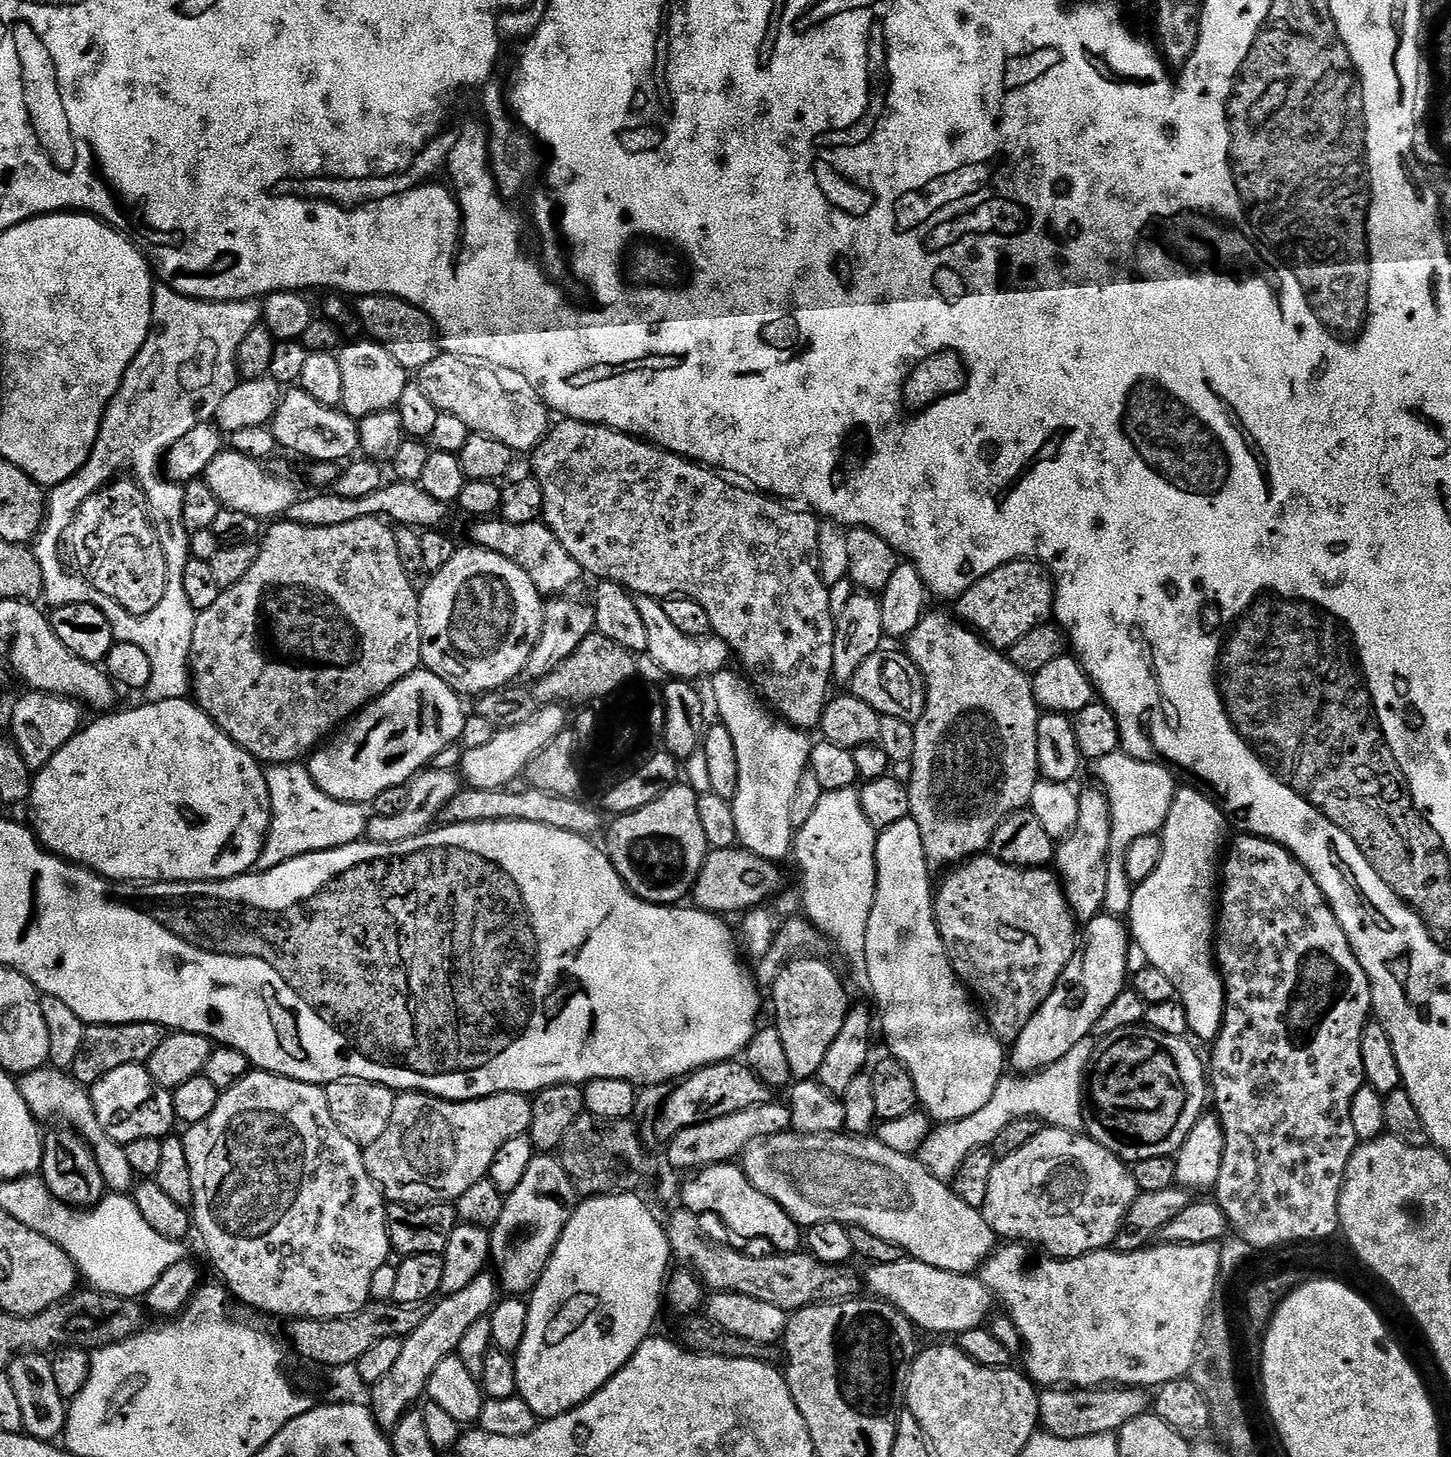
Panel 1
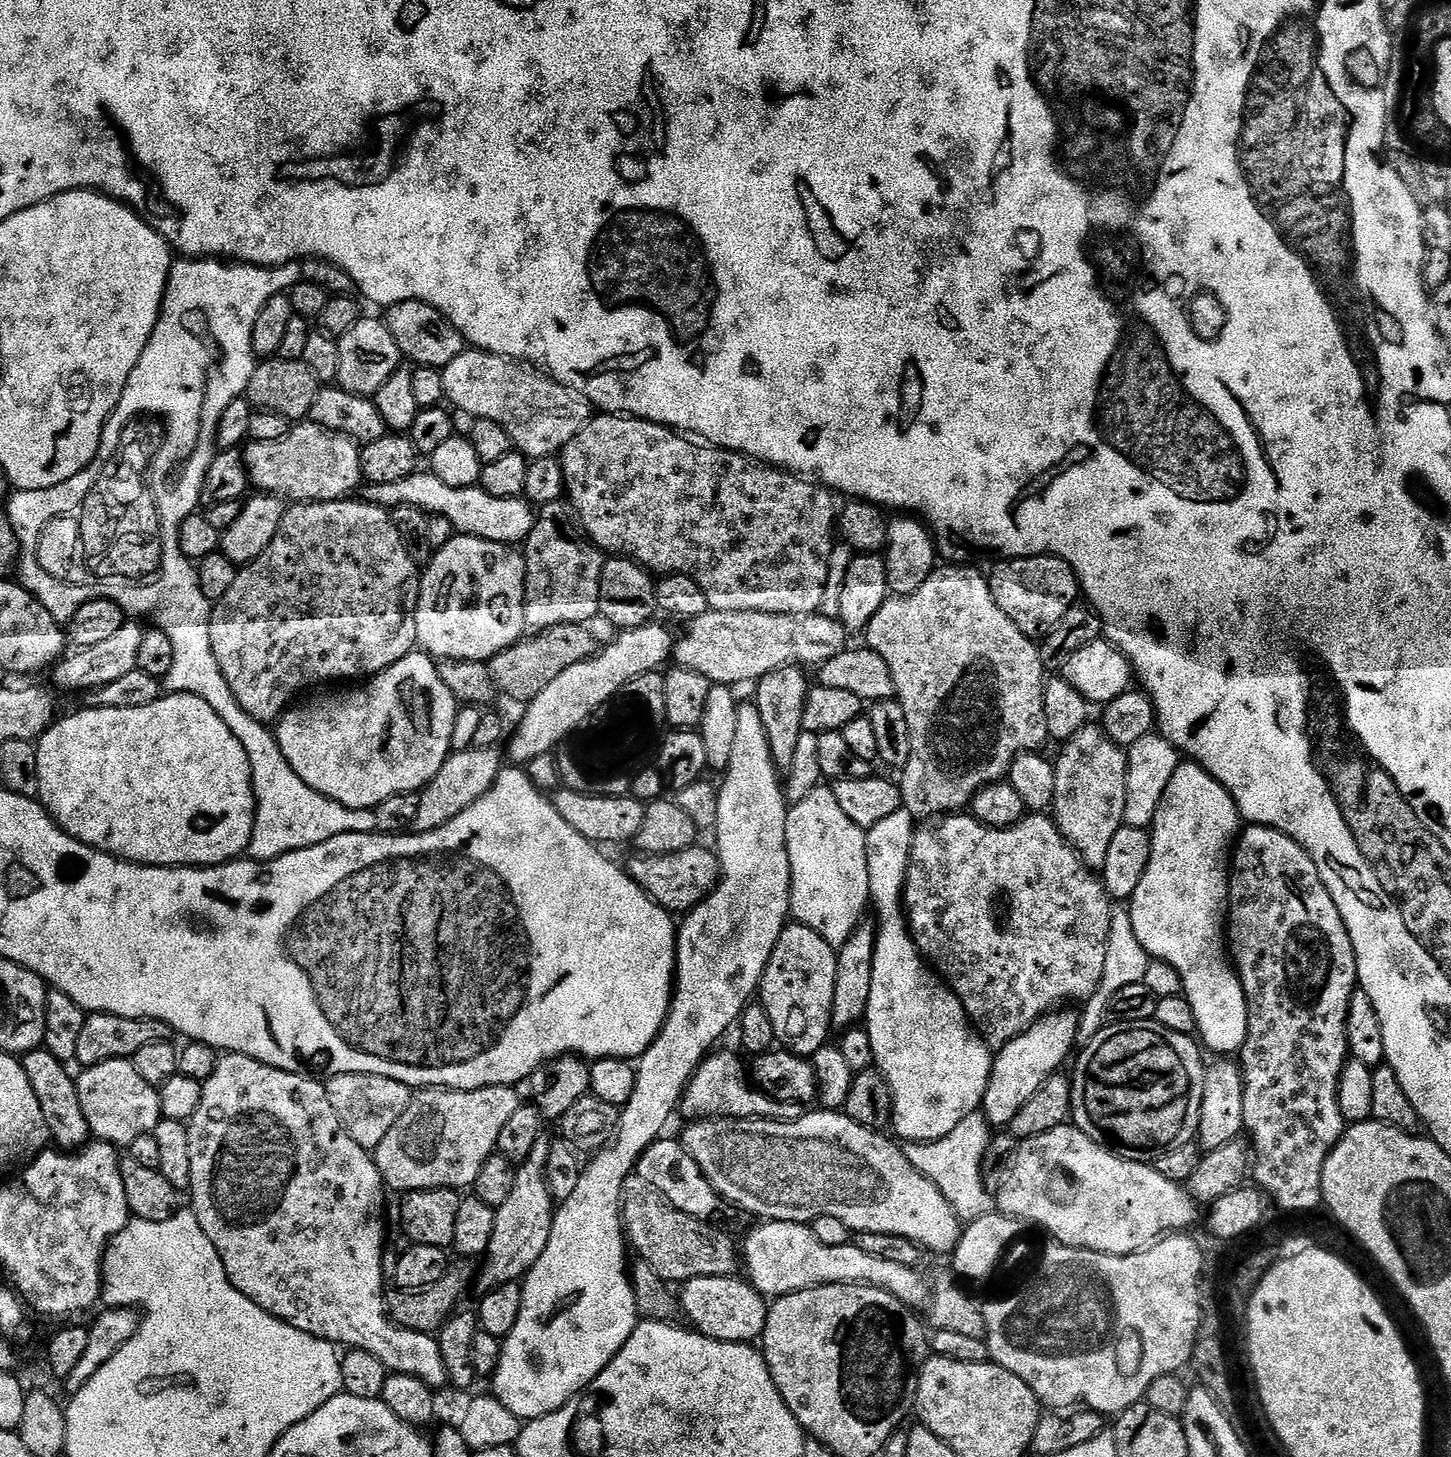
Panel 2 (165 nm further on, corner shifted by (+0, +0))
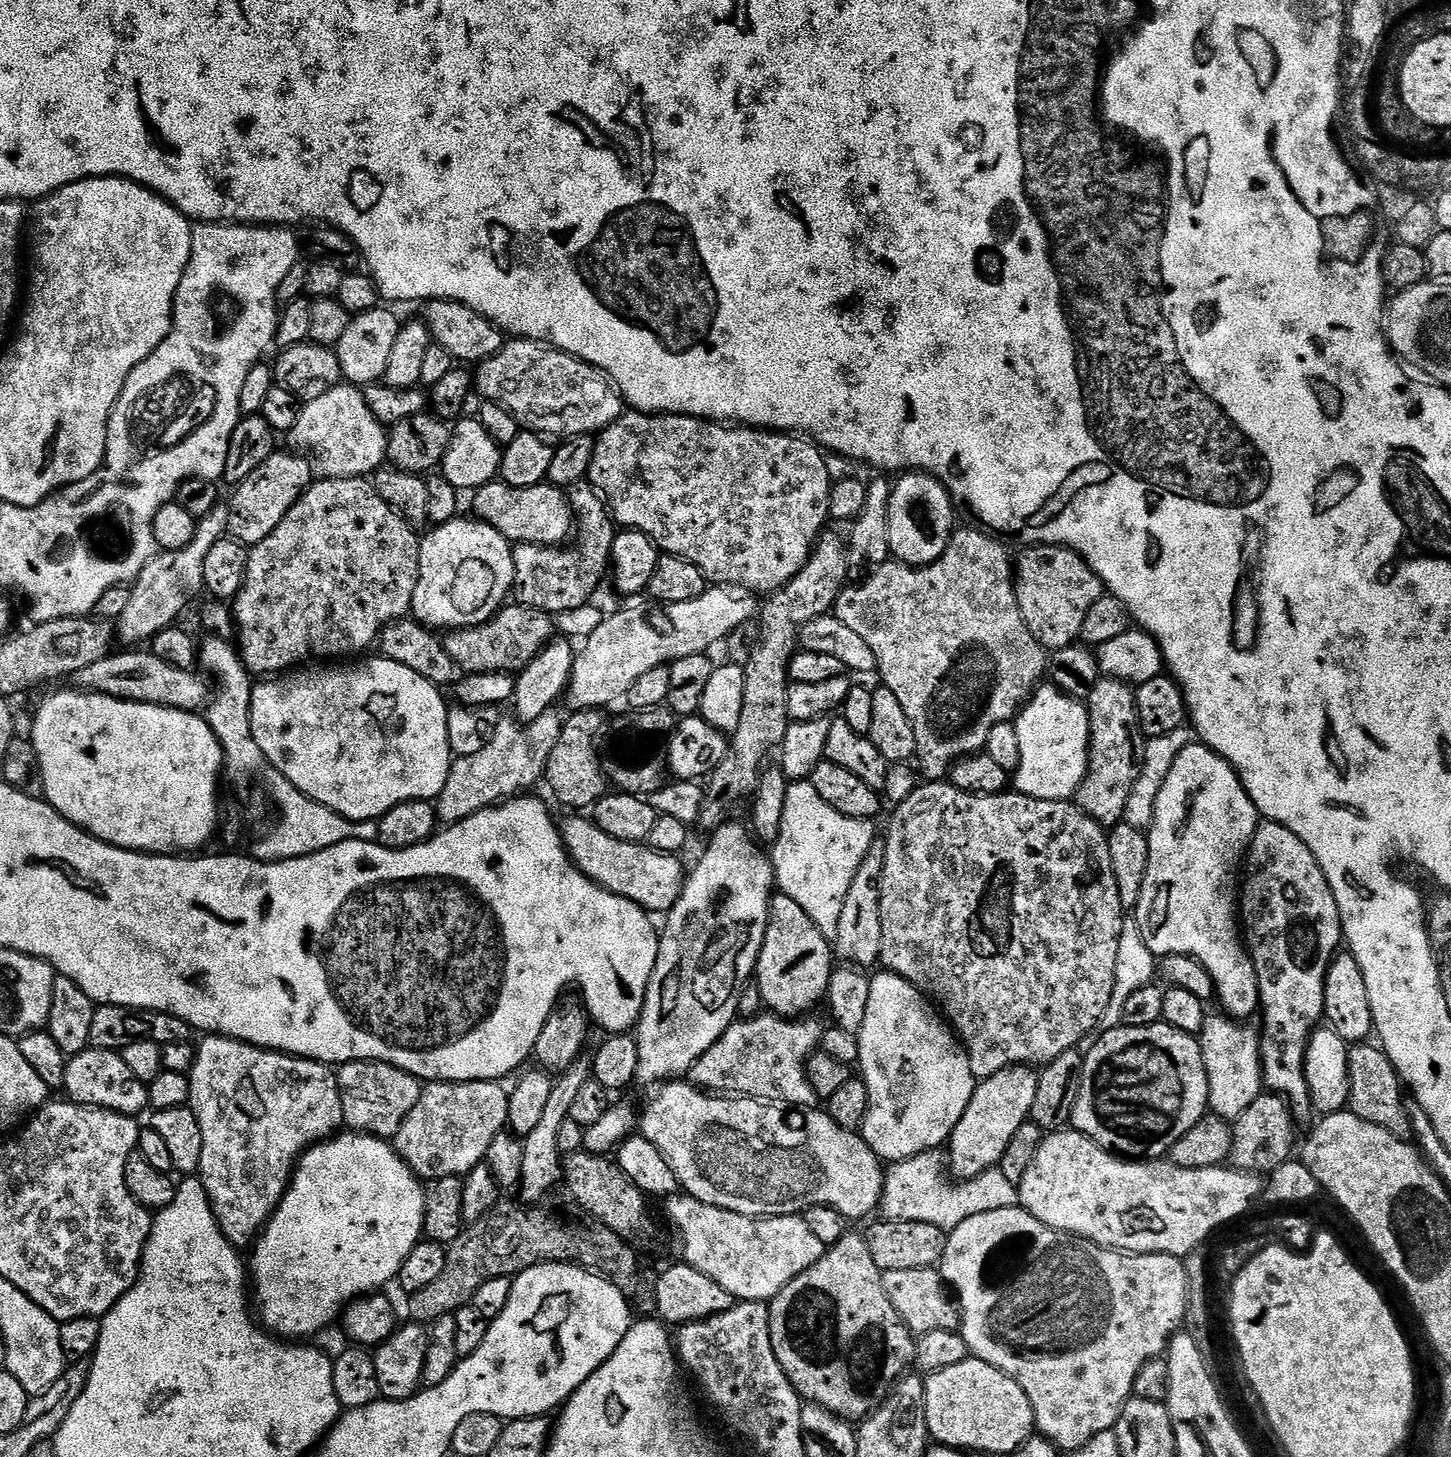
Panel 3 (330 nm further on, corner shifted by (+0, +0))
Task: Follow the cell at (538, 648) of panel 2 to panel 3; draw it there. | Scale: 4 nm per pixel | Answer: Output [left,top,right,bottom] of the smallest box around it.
[443,604,556,674]

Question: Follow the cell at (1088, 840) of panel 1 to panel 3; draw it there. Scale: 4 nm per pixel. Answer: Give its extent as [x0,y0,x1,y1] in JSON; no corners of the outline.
[1074,678,1146,830]

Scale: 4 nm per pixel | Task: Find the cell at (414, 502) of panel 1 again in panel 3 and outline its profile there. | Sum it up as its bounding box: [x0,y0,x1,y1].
[472,482,574,546]

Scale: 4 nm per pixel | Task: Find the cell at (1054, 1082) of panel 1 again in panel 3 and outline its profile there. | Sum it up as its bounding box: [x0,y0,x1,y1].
[879,1150,1019,1230]

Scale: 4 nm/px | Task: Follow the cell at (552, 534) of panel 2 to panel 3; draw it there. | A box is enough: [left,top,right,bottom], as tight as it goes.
[512,479,618,614]

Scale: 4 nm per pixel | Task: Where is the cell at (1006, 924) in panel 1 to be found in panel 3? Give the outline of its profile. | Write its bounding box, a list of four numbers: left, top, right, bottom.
[880,782,1126,1078]

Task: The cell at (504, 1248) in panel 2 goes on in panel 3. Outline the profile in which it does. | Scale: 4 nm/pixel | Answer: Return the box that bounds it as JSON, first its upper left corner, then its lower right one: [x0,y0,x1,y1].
[519,1056,592,1206]

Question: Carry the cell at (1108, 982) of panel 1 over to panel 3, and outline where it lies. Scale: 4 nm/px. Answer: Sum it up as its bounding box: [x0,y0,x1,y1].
[946,1064,1038,1182]

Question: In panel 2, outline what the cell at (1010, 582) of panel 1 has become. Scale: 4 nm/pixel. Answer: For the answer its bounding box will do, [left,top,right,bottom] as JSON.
[990,556,1082,638]

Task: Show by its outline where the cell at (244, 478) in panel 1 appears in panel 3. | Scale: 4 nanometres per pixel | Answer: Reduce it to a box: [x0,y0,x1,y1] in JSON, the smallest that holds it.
[286,384,387,479]

